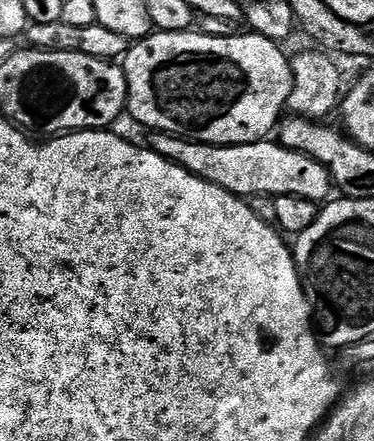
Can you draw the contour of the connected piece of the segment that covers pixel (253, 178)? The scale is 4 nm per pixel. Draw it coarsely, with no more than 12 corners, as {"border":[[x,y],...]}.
{"border":[[154,132],[149,149],[239,196],[322,204],[324,164],[278,140],[213,146]]}

